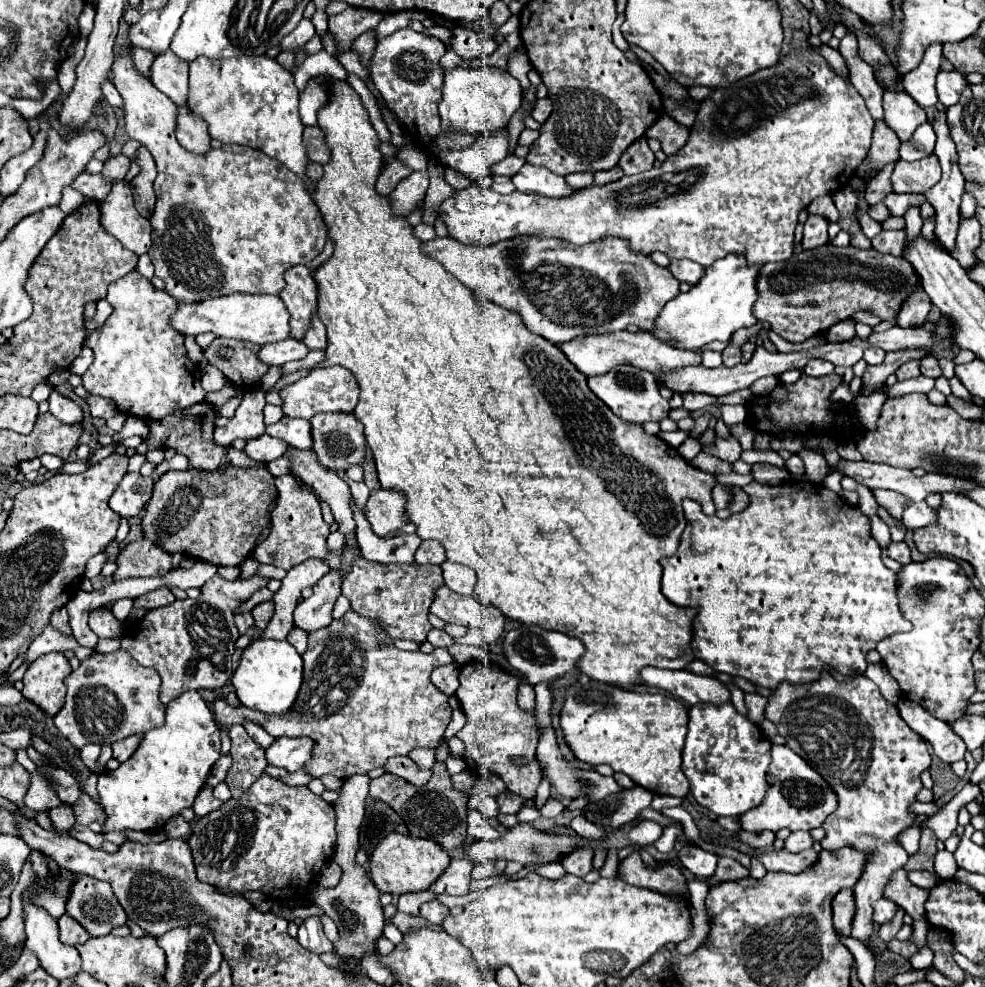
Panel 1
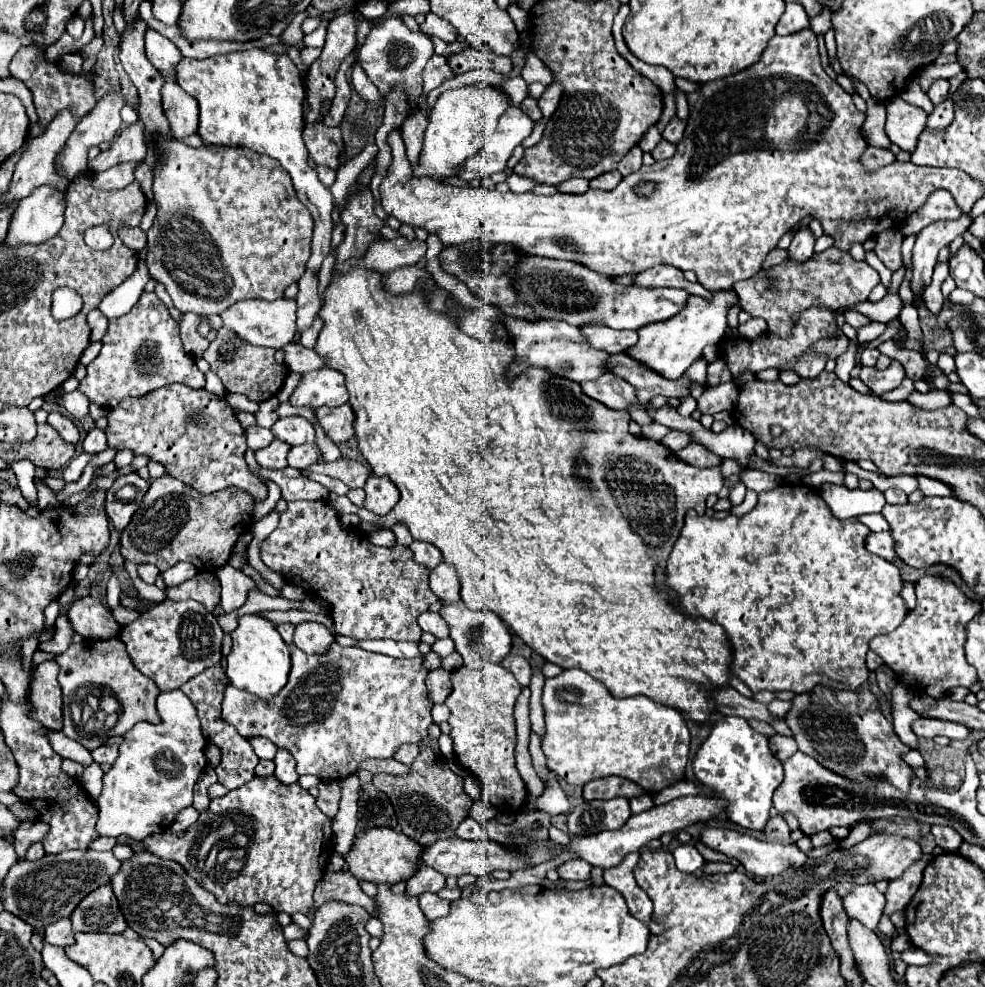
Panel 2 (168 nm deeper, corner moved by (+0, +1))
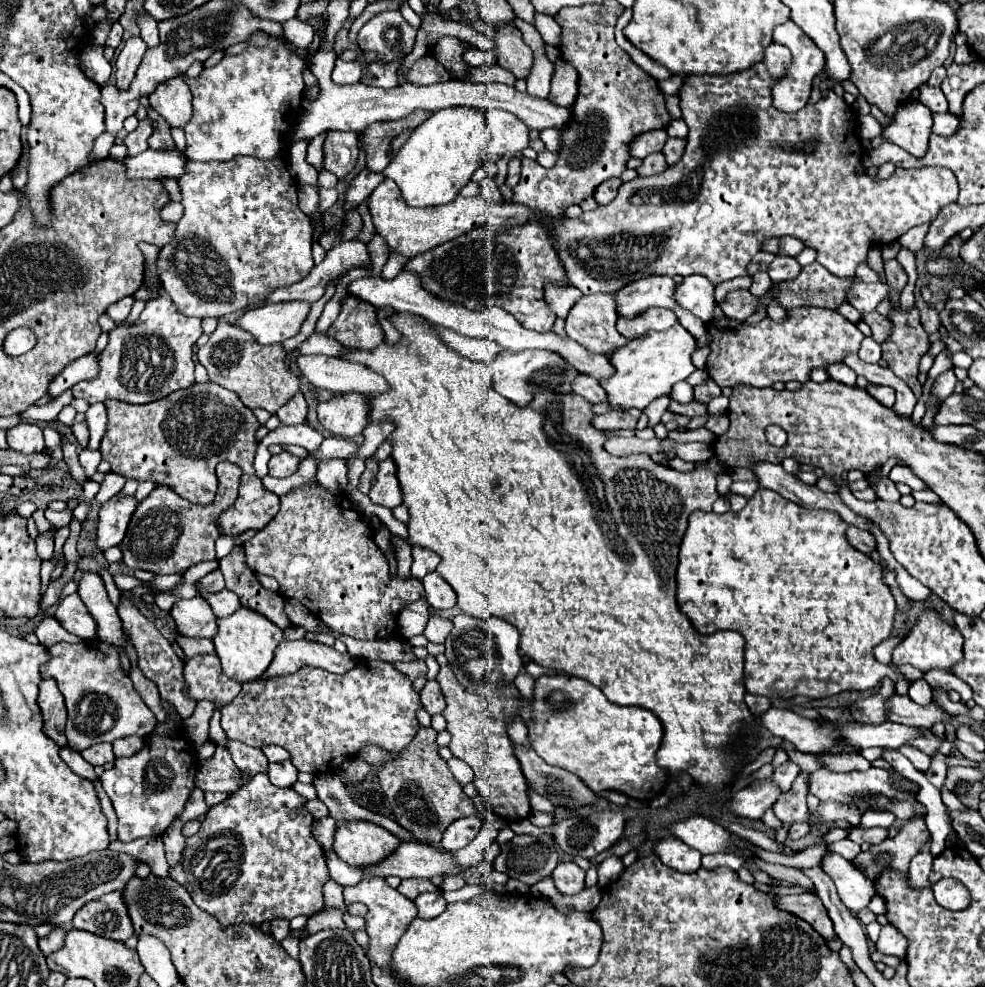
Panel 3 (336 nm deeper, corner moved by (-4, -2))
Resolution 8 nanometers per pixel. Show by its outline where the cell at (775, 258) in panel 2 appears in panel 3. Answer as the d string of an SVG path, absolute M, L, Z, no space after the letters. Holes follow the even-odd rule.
M758 272L752 276L752 285L749 291L755 296L763 296L772 286L767 272Z

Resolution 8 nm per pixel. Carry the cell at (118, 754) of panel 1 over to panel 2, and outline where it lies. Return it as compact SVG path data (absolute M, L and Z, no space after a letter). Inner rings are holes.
M101 745L101 747L93 749L91 755L93 755L93 759L95 759L97 763L109 763L109 765L113 765L113 763L117 761L119 747L117 747L117 745Z

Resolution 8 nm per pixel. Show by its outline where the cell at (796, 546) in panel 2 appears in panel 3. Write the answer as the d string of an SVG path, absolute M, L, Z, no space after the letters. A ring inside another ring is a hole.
M759 488L747 506L739 512L727 512L727 514L715 514L715 512L693 512L689 516L689 528L683 536L681 550L679 550L679 566L677 566L677 602L679 610L689 616L689 622L695 626L701 634L711 634L717 630L735 630L745 638L745 686L749 694L761 694L767 698L783 698L789 700L793 696L809 696L809 698L827 698L835 696L843 690L869 690L879 684L885 676L889 676L893 670L873 656L873 648L889 638L893 628L893 618L897 612L895 598L891 590L883 584L881 566L877 566L867 554L857 552L845 538L845 530L849 526L841 522L839 514L833 514L829 510L807 510L801 508L781 494Z

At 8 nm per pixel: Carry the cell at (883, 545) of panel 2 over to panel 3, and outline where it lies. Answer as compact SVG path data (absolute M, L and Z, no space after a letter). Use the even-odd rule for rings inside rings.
M847 528L847 542L855 548L855 550L859 550L859 552L863 552L863 554L869 554L873 548L875 548L875 540L873 540L873 536L869 536L865 530L861 530L861 528Z

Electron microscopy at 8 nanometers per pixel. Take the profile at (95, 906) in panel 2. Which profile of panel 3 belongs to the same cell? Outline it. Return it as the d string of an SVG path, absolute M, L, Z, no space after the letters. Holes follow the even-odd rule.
M123 892L105 894L89 902L81 910L77 910L71 924L79 930L87 930L97 936L119 940L119 942L125 942L135 934L123 900Z

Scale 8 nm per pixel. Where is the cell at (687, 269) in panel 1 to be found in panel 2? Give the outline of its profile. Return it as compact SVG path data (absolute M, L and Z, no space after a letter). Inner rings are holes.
M657 265L657 267L651 267L643 273L639 273L635 283L641 287L681 287L690 294L711 299L710 291L703 286L696 286L695 283L687 281L681 269L669 267L669 265Z

